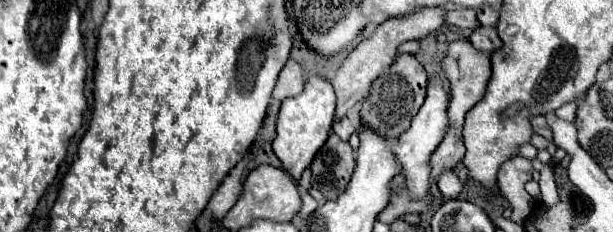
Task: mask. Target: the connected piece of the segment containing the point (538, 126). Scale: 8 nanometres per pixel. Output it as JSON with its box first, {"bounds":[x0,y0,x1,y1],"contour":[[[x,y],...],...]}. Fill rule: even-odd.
{"bounds":[530,115,552,139],"contour":[[[534,115],[534,117],[530,117],[530,123],[532,123],[534,133],[538,133],[538,135],[542,135],[542,137],[546,137],[546,139],[552,137],[552,131],[550,131],[544,115]]]}

